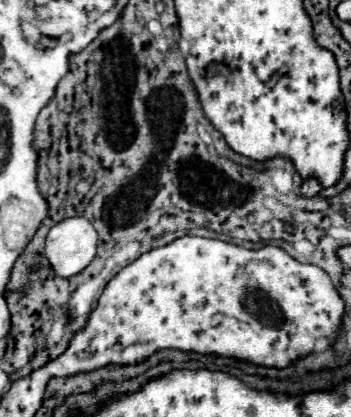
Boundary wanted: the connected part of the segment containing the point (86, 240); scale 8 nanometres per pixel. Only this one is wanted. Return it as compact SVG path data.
M82 216L58 222L46 236L46 258L52 270L62 278L82 272L96 256L96 240L94 226Z

